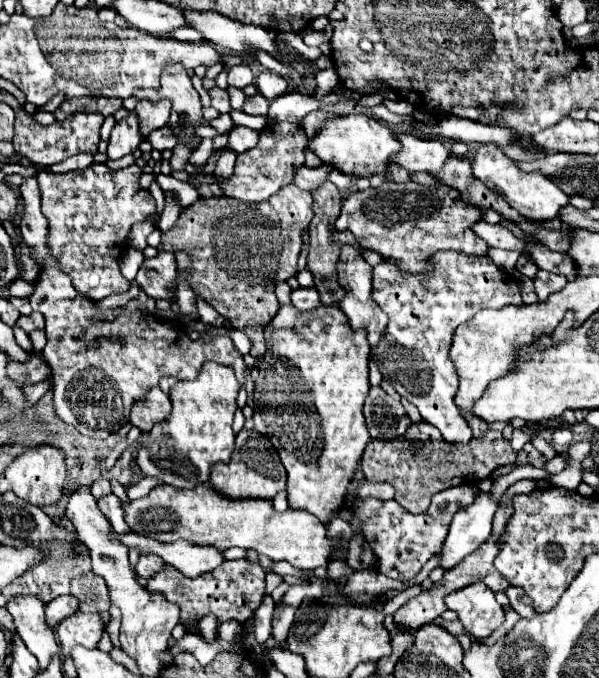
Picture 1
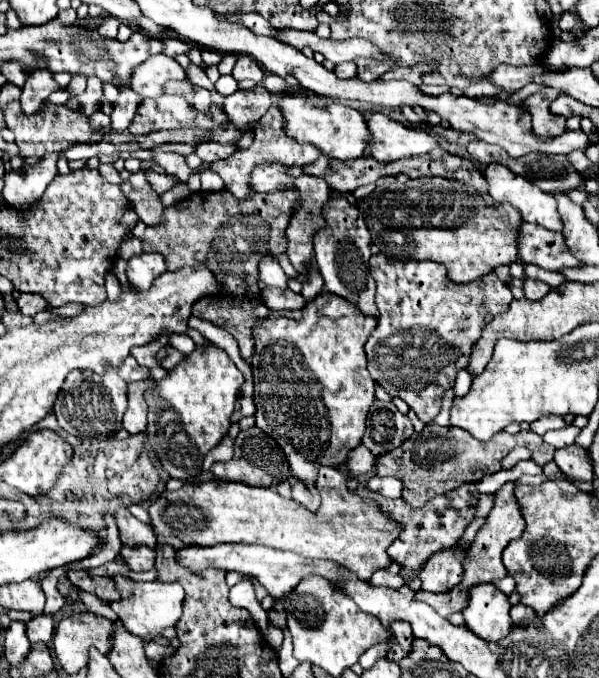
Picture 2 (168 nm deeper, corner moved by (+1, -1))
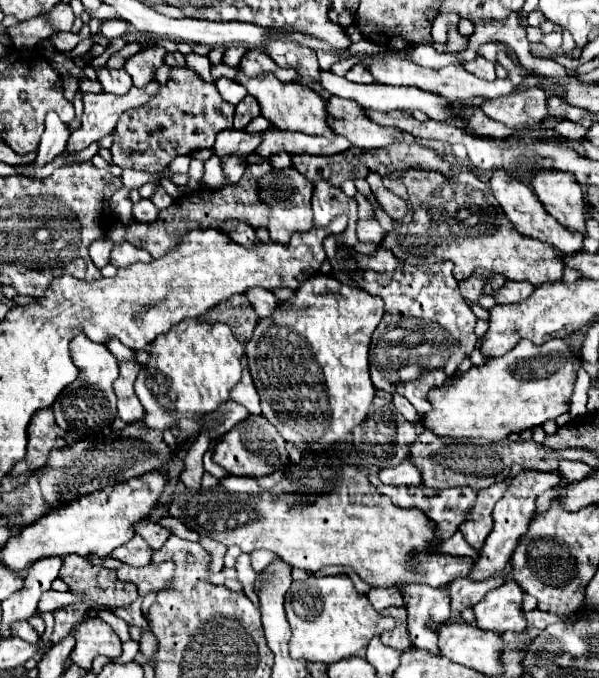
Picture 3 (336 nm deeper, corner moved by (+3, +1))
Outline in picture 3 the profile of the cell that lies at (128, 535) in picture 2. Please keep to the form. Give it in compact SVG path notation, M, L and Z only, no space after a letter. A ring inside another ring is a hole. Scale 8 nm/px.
M146 521L146 525L138 525L138 535L142 535L152 549L162 549L162 545L168 541L172 533L158 523Z

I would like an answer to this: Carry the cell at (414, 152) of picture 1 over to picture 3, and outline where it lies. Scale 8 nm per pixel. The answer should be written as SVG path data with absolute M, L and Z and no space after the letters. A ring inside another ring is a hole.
M328 97L326 101L326 123L336 131L338 135L346 137L356 147L382 147L390 143L416 143L416 137L402 133L400 129L382 127L374 121L370 121L362 107L350 99L342 97Z

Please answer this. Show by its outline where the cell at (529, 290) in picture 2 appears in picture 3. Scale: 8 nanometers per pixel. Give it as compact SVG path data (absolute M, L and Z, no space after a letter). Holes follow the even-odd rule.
M506 281L498 291L494 291L494 297L498 303L510 303L510 301L524 301L530 297L530 291L534 291L534 285L530 283L518 283L518 281Z

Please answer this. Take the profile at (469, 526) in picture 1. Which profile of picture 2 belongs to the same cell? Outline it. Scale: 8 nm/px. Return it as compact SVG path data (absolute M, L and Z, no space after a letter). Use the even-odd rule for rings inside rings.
M458 543L432 555L426 561L424 569L418 573L422 589L432 593L444 593L456 587L464 577L464 561L468 557L468 551L470 547L462 547Z

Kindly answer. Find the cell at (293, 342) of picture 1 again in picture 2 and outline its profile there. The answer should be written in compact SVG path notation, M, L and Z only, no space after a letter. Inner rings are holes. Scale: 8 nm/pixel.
M322 293L314 301L306 303L306 307L300 311L270 313L254 327L256 347L254 355L250 357L250 363L260 365L262 371L256 371L258 379L262 379L264 383L270 381L270 387L264 387L268 389L268 395L254 395L256 427L278 443L290 463L292 477L306 483L308 487L316 483L320 467L344 465L348 461L350 451L362 441L366 415L374 401L376 385L370 373L366 371L364 343L370 331L376 329L376 323L376 319L360 315L360 311L352 307L352 303L344 303L344 299L336 299L336 295Z

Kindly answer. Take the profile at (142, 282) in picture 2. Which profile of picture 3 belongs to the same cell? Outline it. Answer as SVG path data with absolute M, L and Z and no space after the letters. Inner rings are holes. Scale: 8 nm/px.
M122 241L120 245L114 245L112 247L112 253L110 253L110 263L114 267L126 267L126 265L132 265L132 263L148 263L152 257L148 251L144 249L138 249L134 245L130 245L128 241Z

